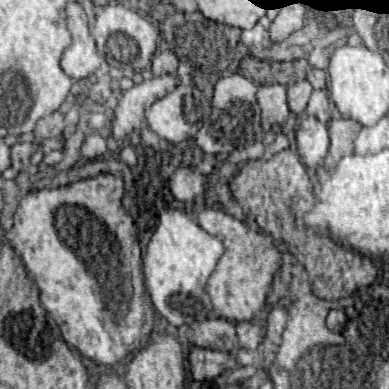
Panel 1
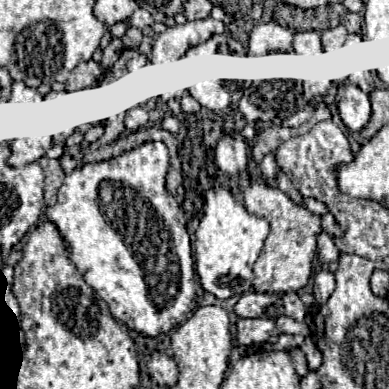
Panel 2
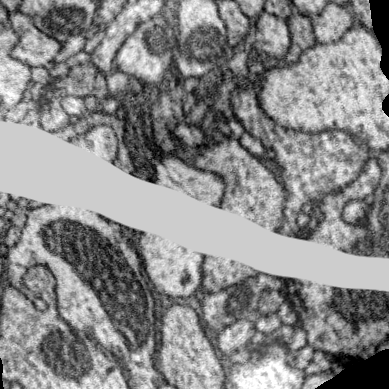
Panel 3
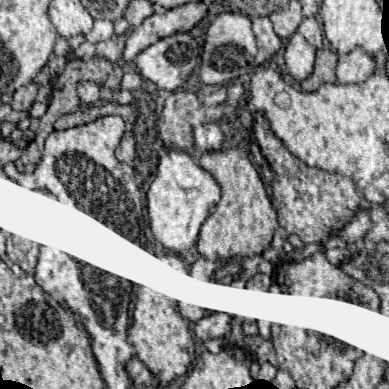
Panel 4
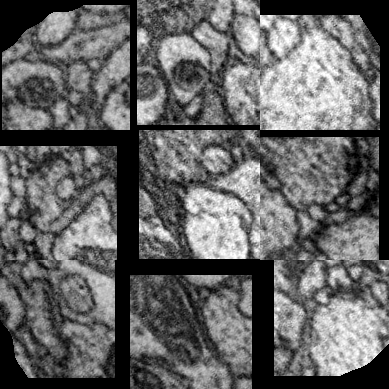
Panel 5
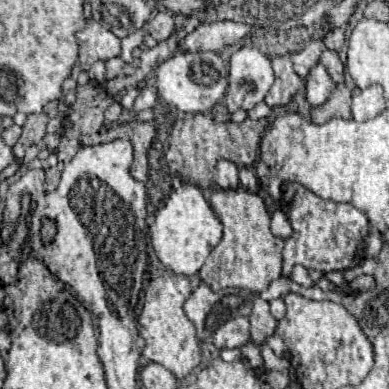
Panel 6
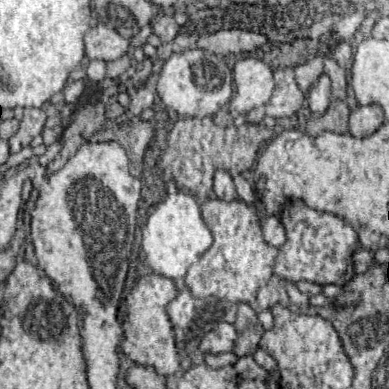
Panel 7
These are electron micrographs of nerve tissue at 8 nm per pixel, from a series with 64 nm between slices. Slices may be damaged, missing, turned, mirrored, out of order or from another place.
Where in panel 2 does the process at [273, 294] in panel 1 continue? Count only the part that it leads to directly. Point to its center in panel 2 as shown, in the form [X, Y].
[327, 252]

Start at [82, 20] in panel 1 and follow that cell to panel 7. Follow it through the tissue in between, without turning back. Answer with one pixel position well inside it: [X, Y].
[102, 43]

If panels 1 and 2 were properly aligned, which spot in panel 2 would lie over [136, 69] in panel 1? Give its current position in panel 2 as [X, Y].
[169, 14]

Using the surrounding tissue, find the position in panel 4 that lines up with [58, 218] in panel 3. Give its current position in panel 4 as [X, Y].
[73, 150]

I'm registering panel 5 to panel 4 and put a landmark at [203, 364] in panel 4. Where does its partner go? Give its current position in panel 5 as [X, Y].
[321, 319]

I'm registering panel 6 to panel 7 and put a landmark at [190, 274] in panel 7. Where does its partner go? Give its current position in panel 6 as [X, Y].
[201, 269]

